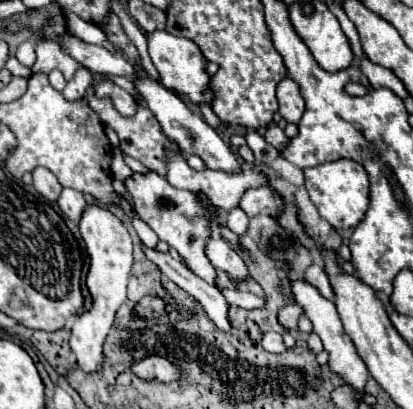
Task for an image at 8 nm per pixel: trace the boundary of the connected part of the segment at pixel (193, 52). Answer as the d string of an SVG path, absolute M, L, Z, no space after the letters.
M146 31L144 35L148 41L148 55L160 73L162 85L166 89L174 89L176 93L186 95L194 103L200 103L200 101L208 103L208 99L212 99L212 91L208 91L210 75L204 71L206 59L200 55L200 49L190 39L170 35L168 31L152 31L152 33Z

